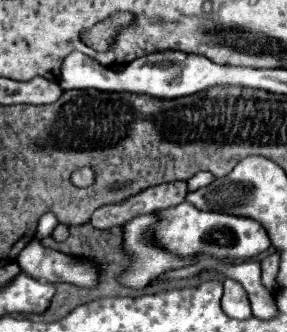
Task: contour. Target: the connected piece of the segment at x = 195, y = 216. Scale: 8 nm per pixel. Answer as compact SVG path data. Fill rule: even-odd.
M188 202L176 208L162 210L162 220L154 226L154 242L164 250L180 256L190 254L212 254L218 258L254 258L270 248L268 234L258 220L224 214L224 212L202 212Z

